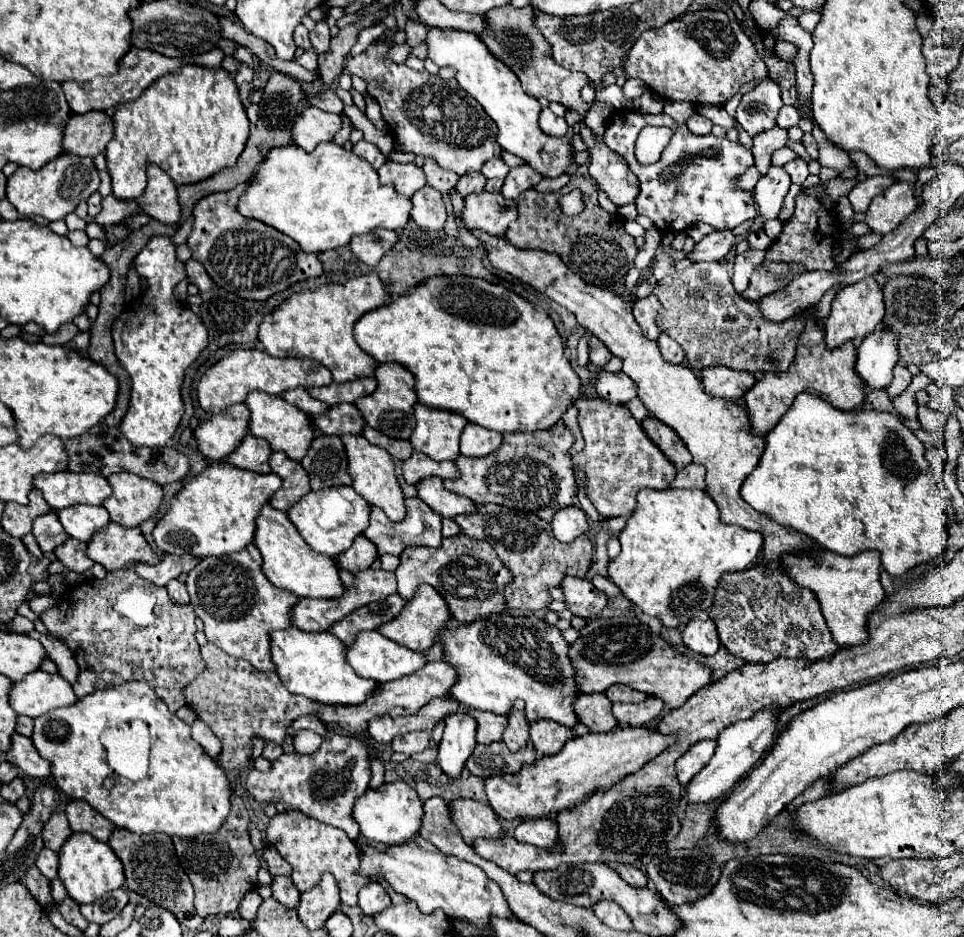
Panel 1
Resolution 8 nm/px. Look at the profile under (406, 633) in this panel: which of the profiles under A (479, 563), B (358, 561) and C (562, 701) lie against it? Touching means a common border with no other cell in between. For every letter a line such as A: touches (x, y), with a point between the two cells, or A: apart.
A: touches (438, 593)
B: apart
C: touches (439, 630)

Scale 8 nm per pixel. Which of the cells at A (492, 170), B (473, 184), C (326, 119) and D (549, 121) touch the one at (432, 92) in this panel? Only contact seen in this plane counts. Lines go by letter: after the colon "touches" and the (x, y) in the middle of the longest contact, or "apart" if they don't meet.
A: touches (488, 160)
B: touches (470, 171)
C: apart
D: apart

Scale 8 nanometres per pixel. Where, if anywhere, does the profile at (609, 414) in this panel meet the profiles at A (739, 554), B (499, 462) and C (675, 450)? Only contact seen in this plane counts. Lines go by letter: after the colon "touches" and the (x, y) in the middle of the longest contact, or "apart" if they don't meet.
A: touches (639, 491)
B: touches (571, 463)
C: touches (657, 447)

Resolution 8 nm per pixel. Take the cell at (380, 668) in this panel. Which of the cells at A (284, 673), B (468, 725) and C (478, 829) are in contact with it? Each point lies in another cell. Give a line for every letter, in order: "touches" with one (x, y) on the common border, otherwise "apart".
A: touches (355, 671)
B: apart
C: apart

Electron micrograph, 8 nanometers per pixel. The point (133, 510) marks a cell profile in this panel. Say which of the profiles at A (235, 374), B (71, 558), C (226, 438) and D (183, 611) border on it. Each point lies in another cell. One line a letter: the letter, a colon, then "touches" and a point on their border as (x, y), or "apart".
A: apart
B: apart
C: apart
D: apart

